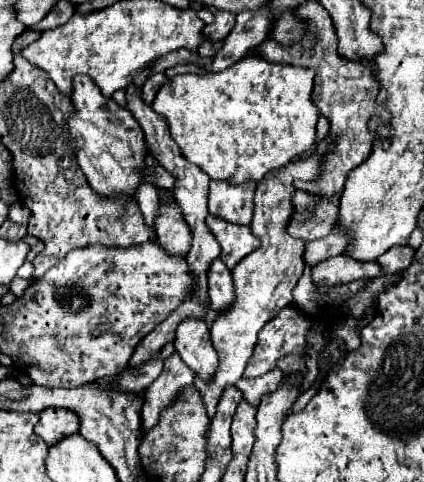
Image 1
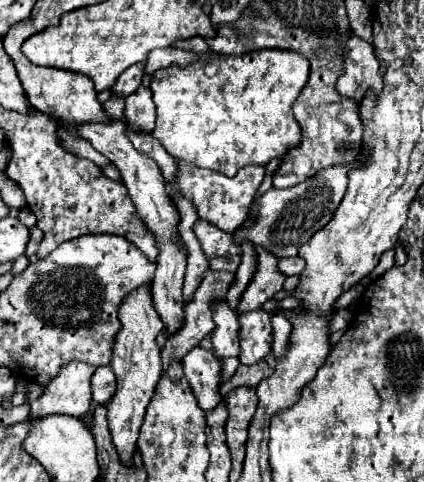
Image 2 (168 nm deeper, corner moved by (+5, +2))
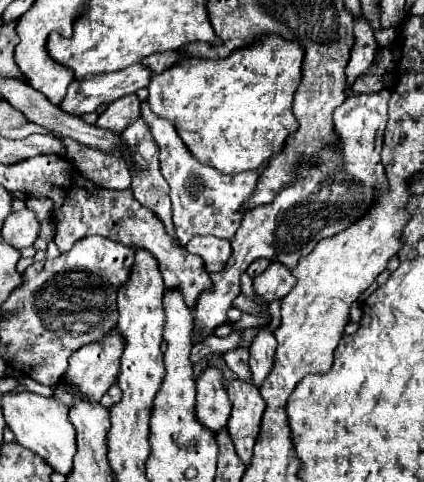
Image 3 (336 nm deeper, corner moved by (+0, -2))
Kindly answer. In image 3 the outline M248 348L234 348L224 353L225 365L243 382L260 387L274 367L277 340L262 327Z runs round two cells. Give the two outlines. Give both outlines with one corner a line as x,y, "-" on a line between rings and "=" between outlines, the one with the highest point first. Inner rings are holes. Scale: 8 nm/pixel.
265,327
253,339
249,347
251,384
260,387
274,367
277,340
=
234,348
227,350
223,356
225,365
237,375
243,382
251,382
251,373
249,370
249,349

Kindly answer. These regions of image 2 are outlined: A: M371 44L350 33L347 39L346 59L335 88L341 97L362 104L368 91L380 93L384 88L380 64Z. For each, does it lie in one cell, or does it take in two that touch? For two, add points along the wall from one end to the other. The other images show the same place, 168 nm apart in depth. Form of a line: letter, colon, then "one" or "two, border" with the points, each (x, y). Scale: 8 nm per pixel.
A: one

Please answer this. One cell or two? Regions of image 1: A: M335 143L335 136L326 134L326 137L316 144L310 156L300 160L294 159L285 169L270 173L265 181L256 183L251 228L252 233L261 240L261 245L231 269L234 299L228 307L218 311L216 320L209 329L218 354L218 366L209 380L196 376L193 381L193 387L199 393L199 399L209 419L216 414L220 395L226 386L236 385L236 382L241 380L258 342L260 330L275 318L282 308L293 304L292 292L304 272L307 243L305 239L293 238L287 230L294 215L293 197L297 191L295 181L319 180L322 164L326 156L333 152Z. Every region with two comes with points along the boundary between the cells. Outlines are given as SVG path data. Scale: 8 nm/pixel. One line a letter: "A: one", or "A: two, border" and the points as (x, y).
A: one

